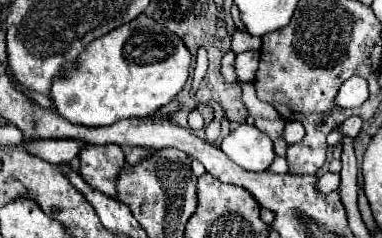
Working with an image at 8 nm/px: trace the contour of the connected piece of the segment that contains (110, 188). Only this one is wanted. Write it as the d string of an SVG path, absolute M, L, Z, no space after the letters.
M89 145L81 149L81 177L97 191L117 197L117 175L125 167L125 153L119 145Z

